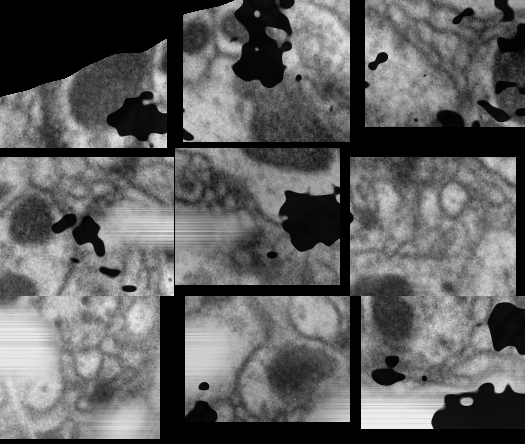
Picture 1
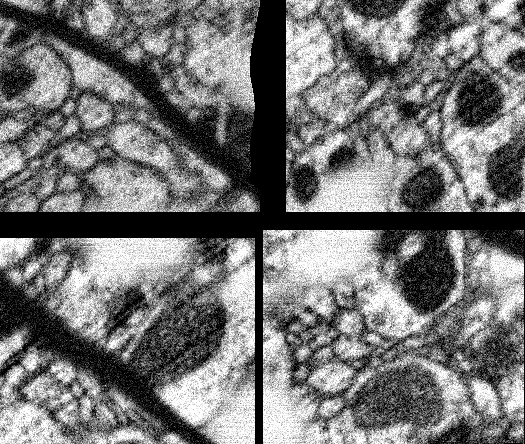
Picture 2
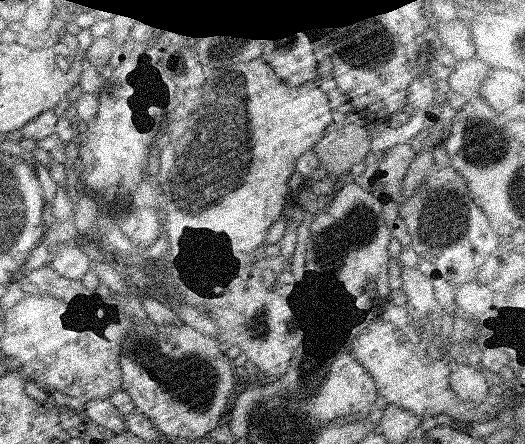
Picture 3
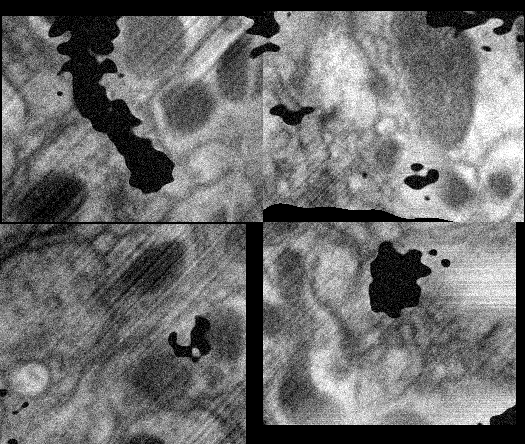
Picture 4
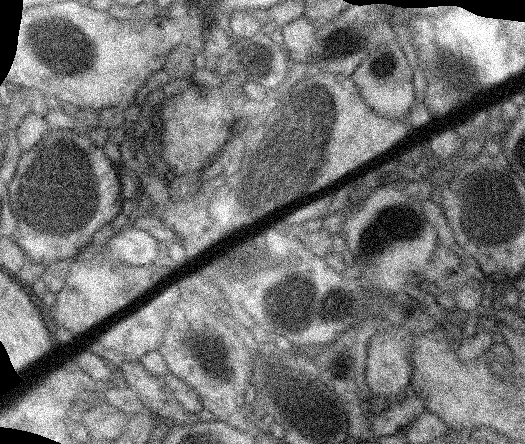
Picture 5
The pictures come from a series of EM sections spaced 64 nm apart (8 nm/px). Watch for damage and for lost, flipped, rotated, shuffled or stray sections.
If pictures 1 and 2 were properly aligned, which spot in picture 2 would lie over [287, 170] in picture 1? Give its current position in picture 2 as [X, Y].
[182, 376]

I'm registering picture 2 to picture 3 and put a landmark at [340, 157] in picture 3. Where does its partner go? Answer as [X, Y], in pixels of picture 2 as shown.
[331, 104]

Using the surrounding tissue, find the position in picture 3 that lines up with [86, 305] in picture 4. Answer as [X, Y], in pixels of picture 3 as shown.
[116, 340]

